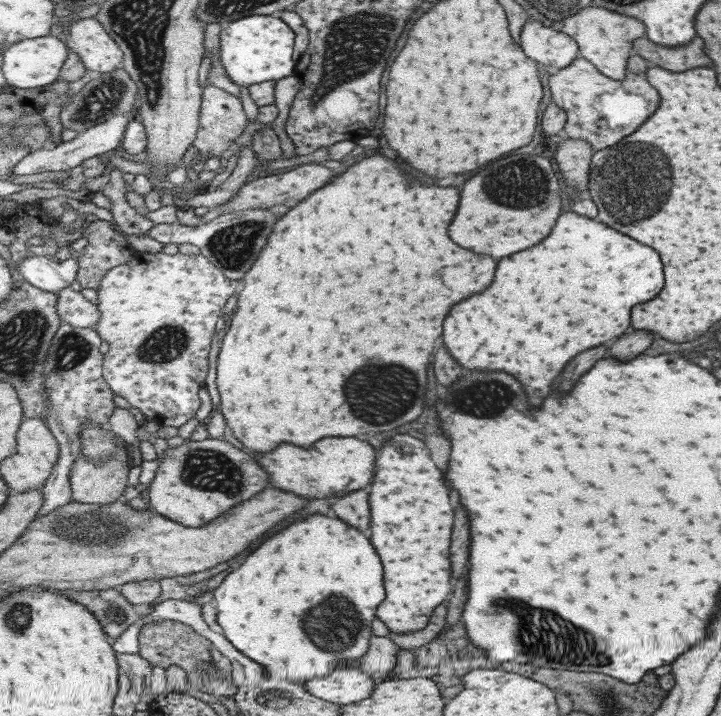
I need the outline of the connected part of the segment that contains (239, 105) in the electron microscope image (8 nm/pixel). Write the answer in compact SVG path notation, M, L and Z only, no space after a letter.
M211 84L205 87L204 96L202 98L202 116L198 136L194 142L198 154L225 154L231 144L243 136L243 132L247 130L249 118L243 106L244 100L240 97L235 97L234 94Z

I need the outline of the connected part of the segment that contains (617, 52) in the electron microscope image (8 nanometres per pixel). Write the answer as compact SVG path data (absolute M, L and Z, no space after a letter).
M593 4L569 18L556 21L552 27L575 38L580 48L580 56L585 57L604 75L615 80L623 80L626 77L626 65L633 54L633 42L646 34L639 20L615 14L613 10L605 10Z

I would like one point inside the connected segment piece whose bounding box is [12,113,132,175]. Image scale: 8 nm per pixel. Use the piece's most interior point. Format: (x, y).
(102, 139)

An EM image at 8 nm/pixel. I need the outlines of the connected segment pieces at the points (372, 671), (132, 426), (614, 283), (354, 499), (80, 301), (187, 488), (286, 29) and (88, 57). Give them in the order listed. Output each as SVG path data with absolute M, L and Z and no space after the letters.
M374 636L371 638L369 653L359 662L358 667L369 674L375 682L383 682L393 677L392 671L397 668L397 654L402 650L389 636Z
M115 408L113 416L109 418L107 423L108 428L113 430L124 441L127 452L131 457L131 465L133 467L139 466L142 461L138 447L140 441L137 439L139 425L133 415L127 409Z
M567 212L567 214L563 214L563 218L559 218L559 226L555 226L555 232L551 234L551 238L547 238L547 242L541 242L539 246L535 246L531 250L525 250L521 254L515 254L511 258L503 258L499 262L499 274L495 276L495 284L491 284L489 290L485 290L485 294L479 294L475 298L469 298L469 300L461 302L459 306L455 306L455 310L451 312L451 318L447 318L447 322L445 322L443 342L449 348L449 352L457 358L457 362L463 364L469 370L503 370L503 372L519 378L523 382L523 388L527 390L527 394L531 398L531 404L541 408L545 398L553 392L553 382L565 370L565 366L571 362L571 358L575 358L581 352L585 352L589 348L595 348L595 346L599 346L607 340L613 340L613 338L621 336L629 326L629 310L635 304L643 304L643 302L649 302L651 298L655 298L661 288L663 288L661 262L649 246L643 246L643 244L631 240L629 236L623 236L623 234L615 232L615 230L607 228L605 224L593 222L593 220L589 220L585 216L579 216L575 212Z
M359 490L359 492L353 492L345 498L341 498L335 506L335 512L341 520L347 520L351 522L357 530L369 530L369 524L371 524L371 506L369 506L369 494Z
M63 288L58 293L59 315L62 317L62 323L71 324L71 326L80 329L96 329L99 320L102 318L102 311L98 304L89 302L80 291Z
M211 437L167 448L158 464L155 480L147 489L150 508L191 528L217 520L233 506L251 500L271 484L267 470L261 468L251 454L235 448L227 440Z
M255 15L232 22L221 31L221 62L241 88L295 75L296 32L279 15Z
M94 16L75 22L65 40L70 51L81 55L89 70L103 74L114 73L124 64L125 53L122 47Z

